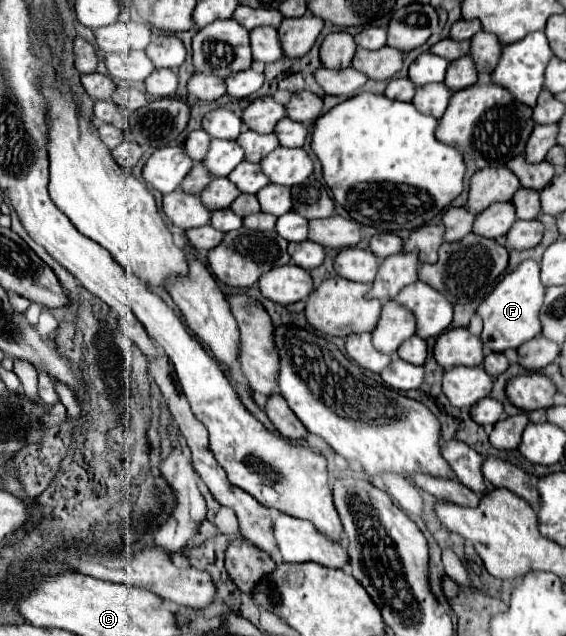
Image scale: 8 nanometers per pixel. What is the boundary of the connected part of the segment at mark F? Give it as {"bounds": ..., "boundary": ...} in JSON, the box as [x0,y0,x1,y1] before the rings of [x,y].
{"bounds":[476,260,546,352],"boundary":[[[524,260],[514,272],[506,274],[502,282],[498,282],[496,290],[486,300],[482,300],[482,304],[476,310],[476,314],[484,322],[484,330],[480,334],[482,344],[488,350],[504,352],[508,348],[518,348],[530,338],[538,336],[542,330],[538,314],[544,300],[544,290],[546,288],[540,282],[540,262]]]}

